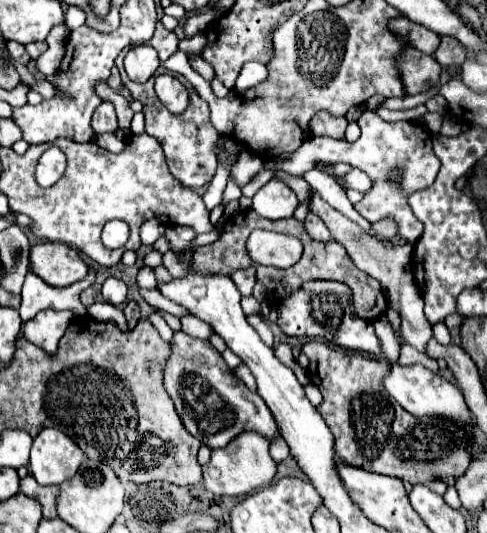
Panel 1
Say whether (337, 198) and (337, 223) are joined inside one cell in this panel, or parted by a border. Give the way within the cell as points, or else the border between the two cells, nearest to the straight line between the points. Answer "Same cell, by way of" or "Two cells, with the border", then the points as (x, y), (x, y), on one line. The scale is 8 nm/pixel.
Two cells, with the border (312, 189), (338, 212), (353, 220), (358, 226), (361, 226), (368, 232)

